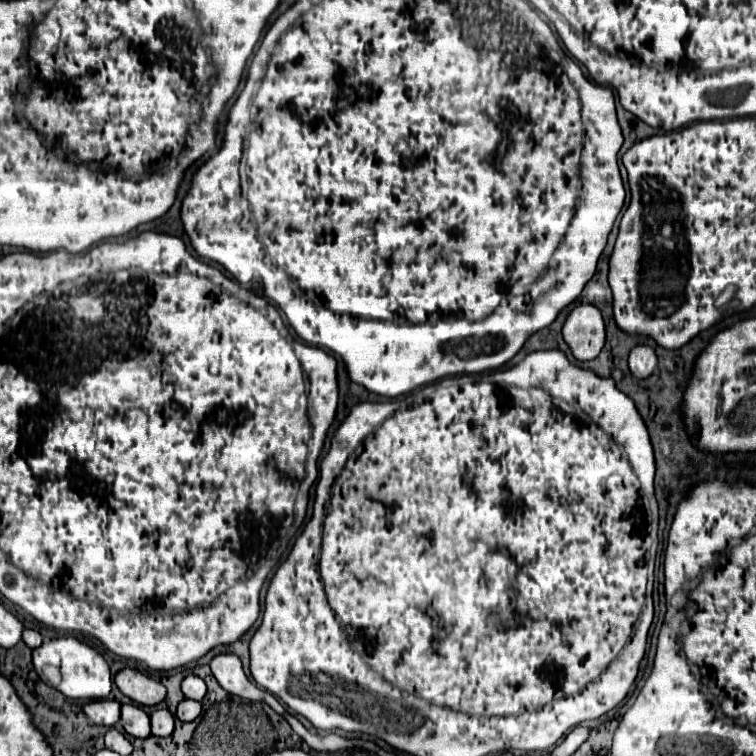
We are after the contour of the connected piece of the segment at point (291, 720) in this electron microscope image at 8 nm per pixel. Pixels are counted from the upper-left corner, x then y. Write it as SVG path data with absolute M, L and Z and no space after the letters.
M284 710L284 716L288 720L288 724L292 726L292 730L314 750L318 752L336 752L336 750L346 750L346 748L362 748L362 742L358 740L350 740L350 738L342 738L342 736L336 736L336 734L328 734L328 736L316 736L316 734L310 734L302 722L292 716L290 712Z

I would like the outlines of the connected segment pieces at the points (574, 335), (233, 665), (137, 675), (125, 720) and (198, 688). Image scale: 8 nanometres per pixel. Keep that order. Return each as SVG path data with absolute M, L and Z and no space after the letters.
M590 304L576 306L564 322L562 336L576 360L594 360L600 354L606 336L600 310Z
M216 654L210 662L210 670L214 674L214 678L218 680L218 684L228 690L230 694L236 694L244 700L250 700L250 702L258 702L262 700L264 702L264 690L260 690L258 686L254 686L244 670L242 670L242 662L238 656L234 654Z
M122 668L114 682L124 696L142 706L156 706L166 698L166 688L160 682L144 676L134 668Z
M122 704L120 712L122 712L120 724L130 736L134 736L134 738L150 736L150 718L142 708L138 708L134 704Z
M190 674L182 680L182 694L186 698L192 698L192 700L202 700L204 694L206 694L206 684L202 678Z

